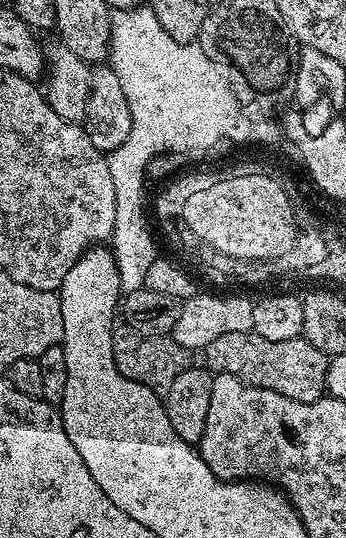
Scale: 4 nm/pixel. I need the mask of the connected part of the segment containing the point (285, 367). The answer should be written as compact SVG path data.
M254 331L245 333L225 333L214 341L209 341L205 348L206 366L215 375L229 373L229 377L237 377L237 381L245 381L245 385L257 389L273 389L273 393L281 393L281 397L289 397L293 401L312 403L324 398L326 392L326 369L329 357L317 349L317 345L309 345L302 337L289 341L265 341L265 337Z

